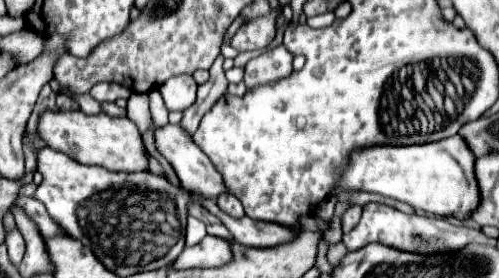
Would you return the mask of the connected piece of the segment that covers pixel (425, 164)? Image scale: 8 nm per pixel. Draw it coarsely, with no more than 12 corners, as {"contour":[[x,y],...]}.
{"contour":[[462,136],[354,150],[336,194],[364,190],[438,216],[480,202]]}

